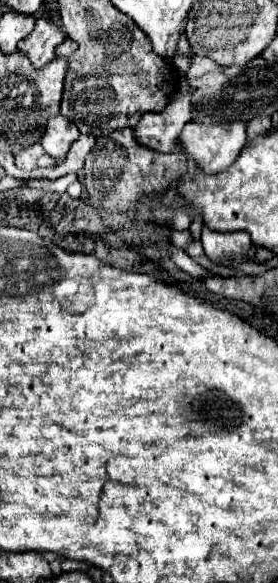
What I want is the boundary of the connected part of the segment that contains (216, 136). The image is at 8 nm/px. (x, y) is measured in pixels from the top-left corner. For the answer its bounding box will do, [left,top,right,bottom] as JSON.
[179,121,245,173]

